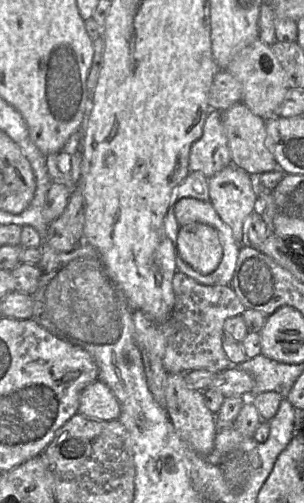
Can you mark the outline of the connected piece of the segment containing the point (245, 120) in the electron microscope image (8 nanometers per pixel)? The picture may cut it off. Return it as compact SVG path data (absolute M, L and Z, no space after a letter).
M242 102L236 103L221 113L221 120L231 152L231 163L252 177L278 168L268 148L266 120L253 114Z

